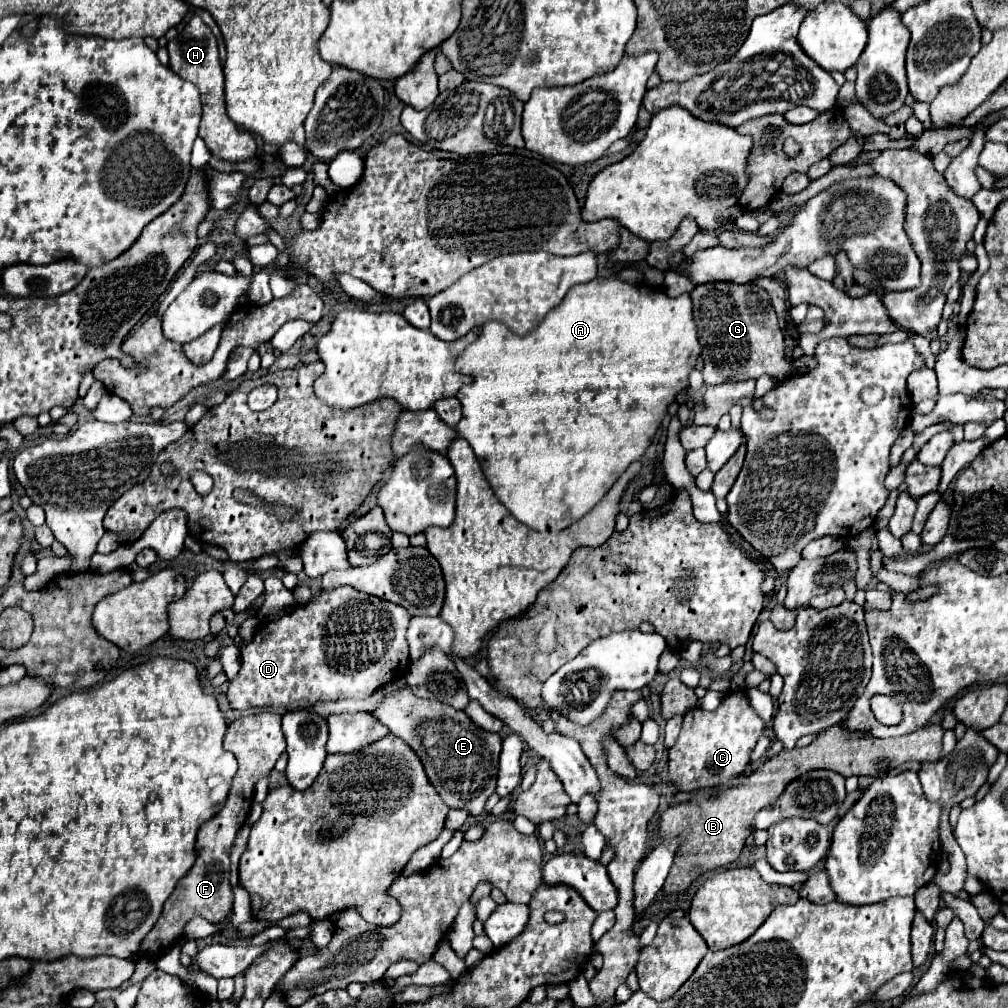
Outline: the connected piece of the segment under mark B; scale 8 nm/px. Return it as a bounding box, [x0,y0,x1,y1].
[658,724,942,896]

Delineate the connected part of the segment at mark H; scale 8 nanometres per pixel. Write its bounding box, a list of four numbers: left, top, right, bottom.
[168,16,256,162]

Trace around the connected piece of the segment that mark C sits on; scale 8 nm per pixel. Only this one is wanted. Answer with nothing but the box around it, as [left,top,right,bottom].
[668,690,764,792]

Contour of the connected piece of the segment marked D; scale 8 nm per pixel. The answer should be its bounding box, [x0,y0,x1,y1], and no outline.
[228,586,410,710]

